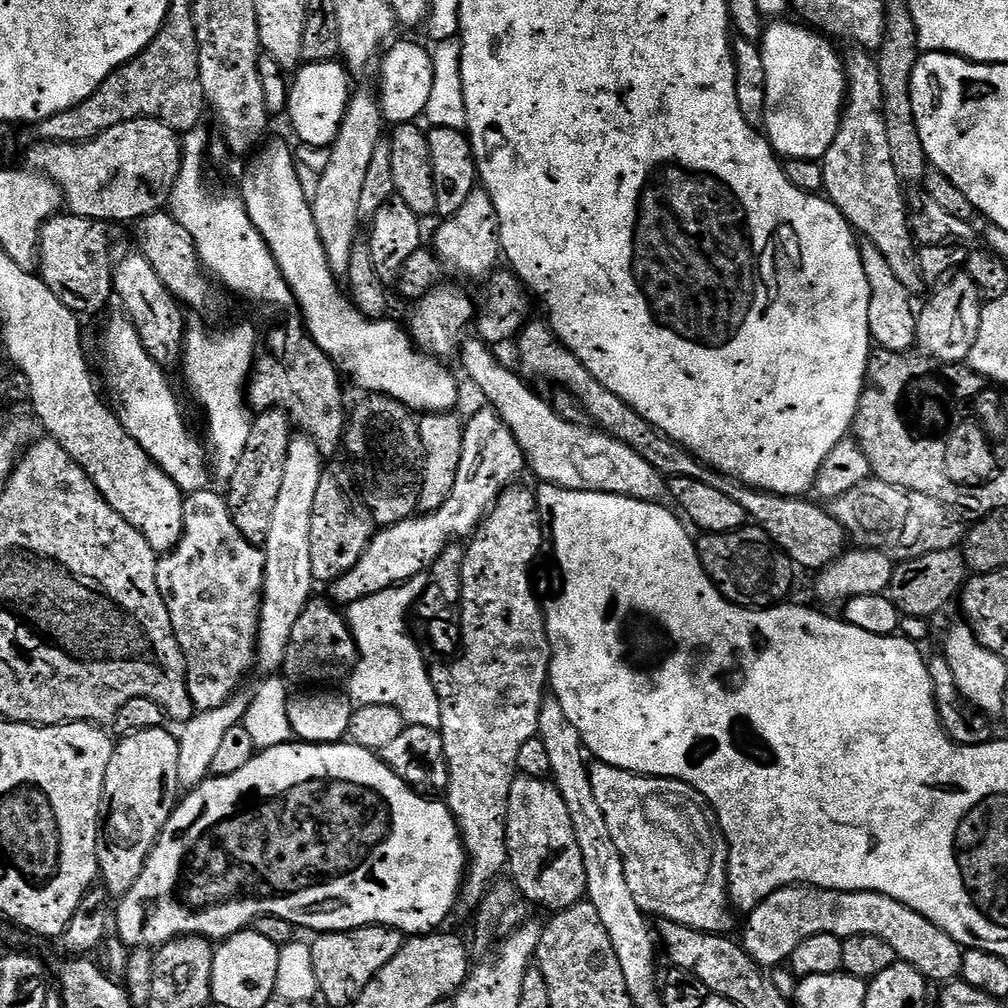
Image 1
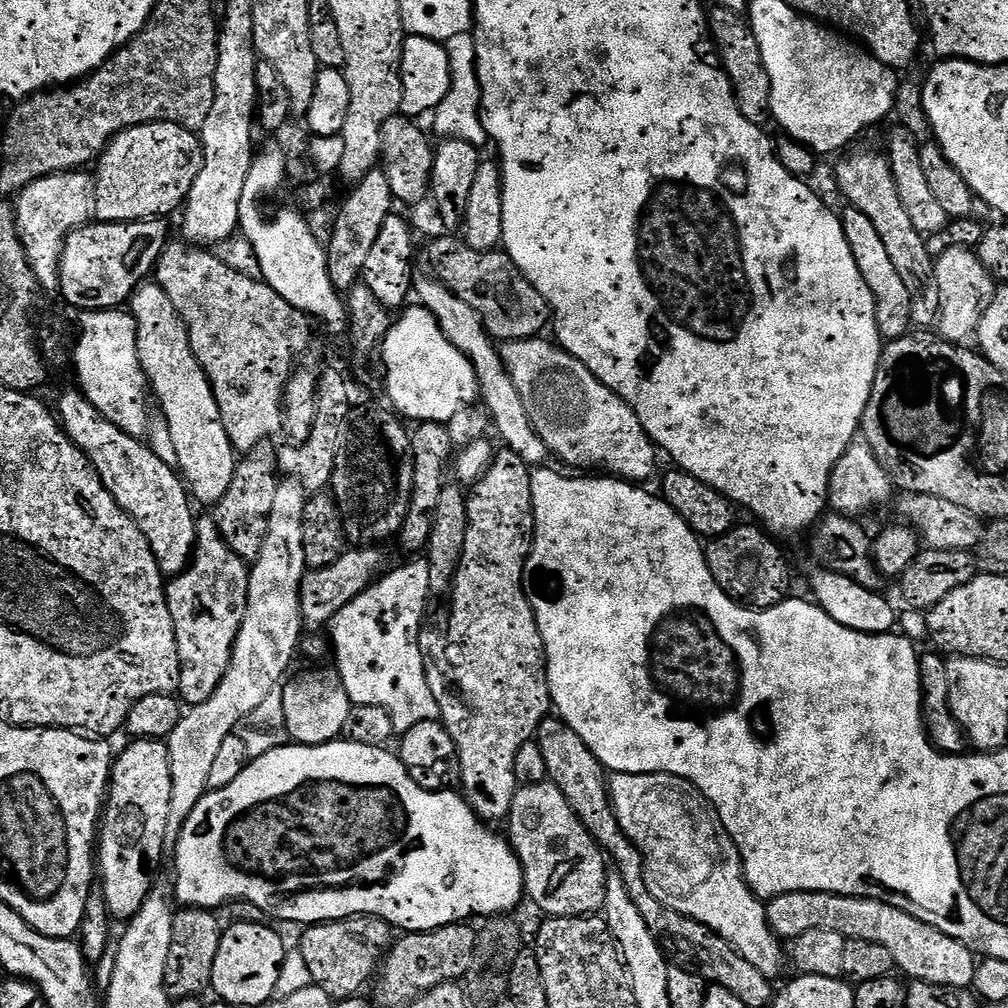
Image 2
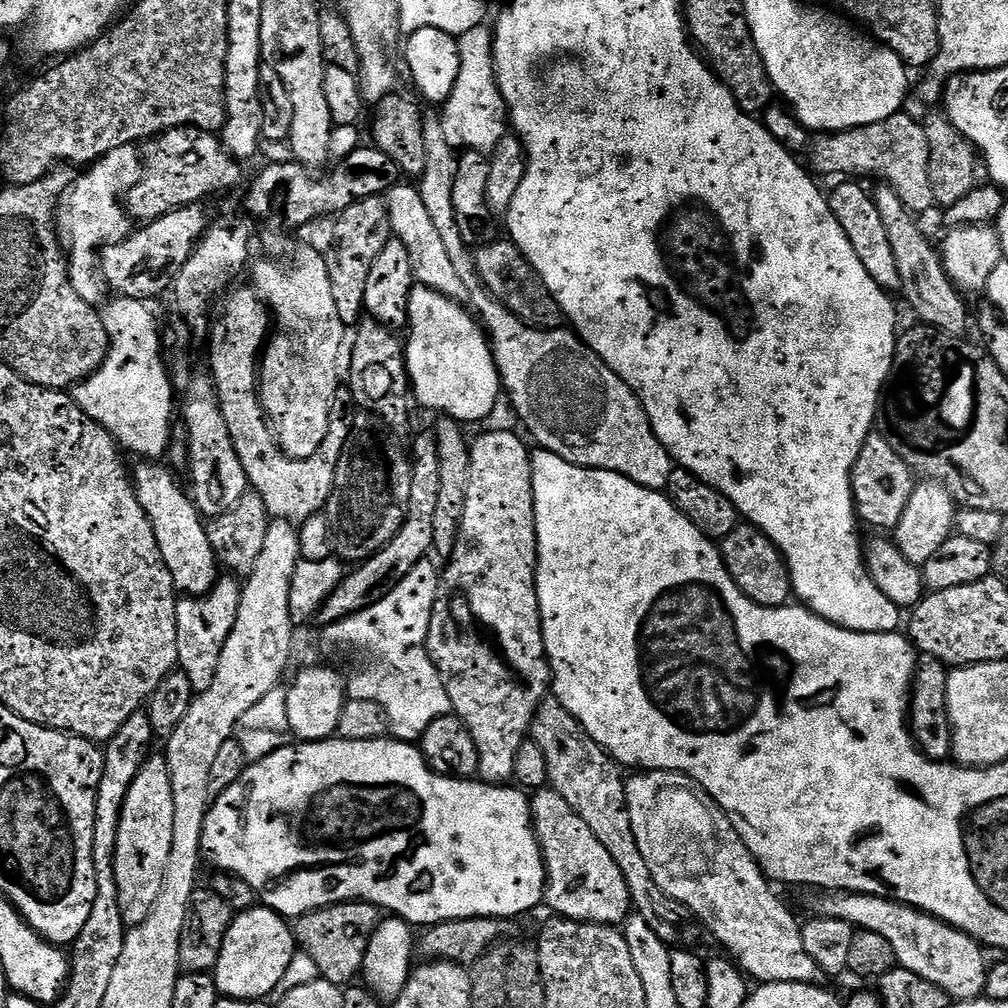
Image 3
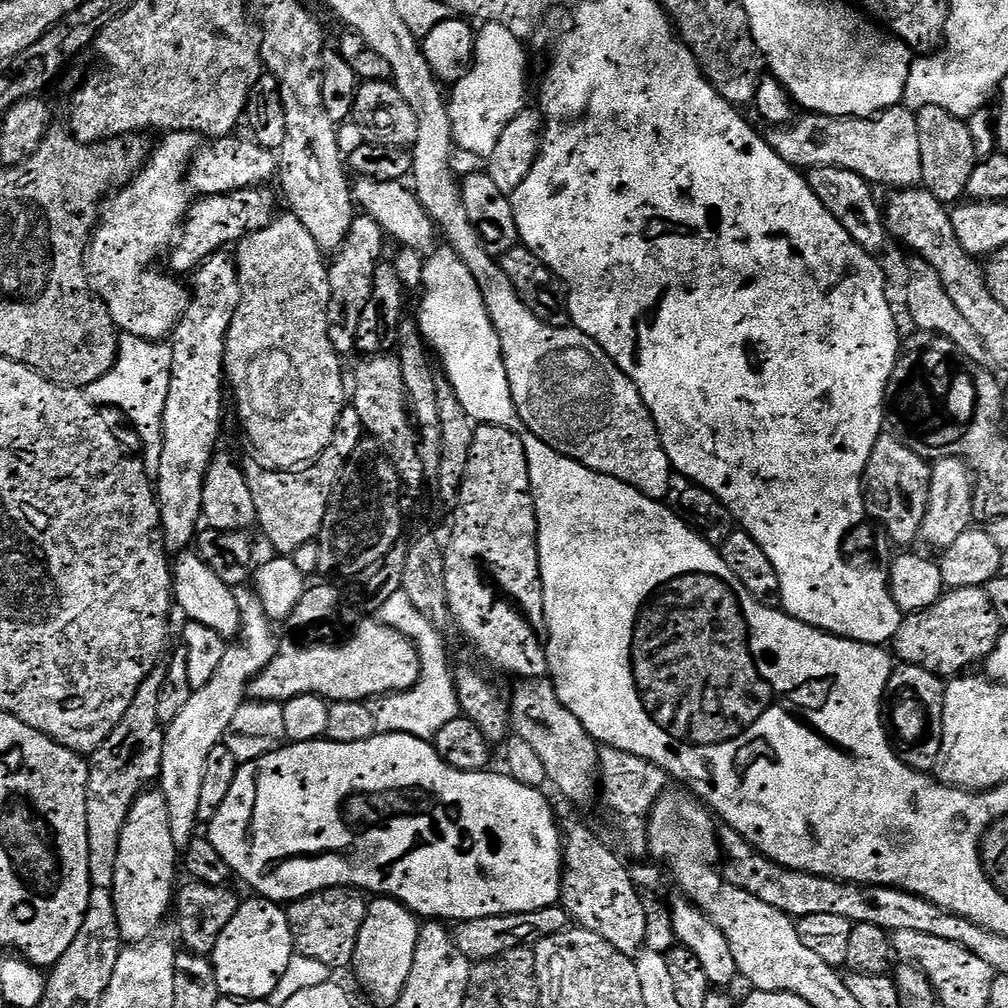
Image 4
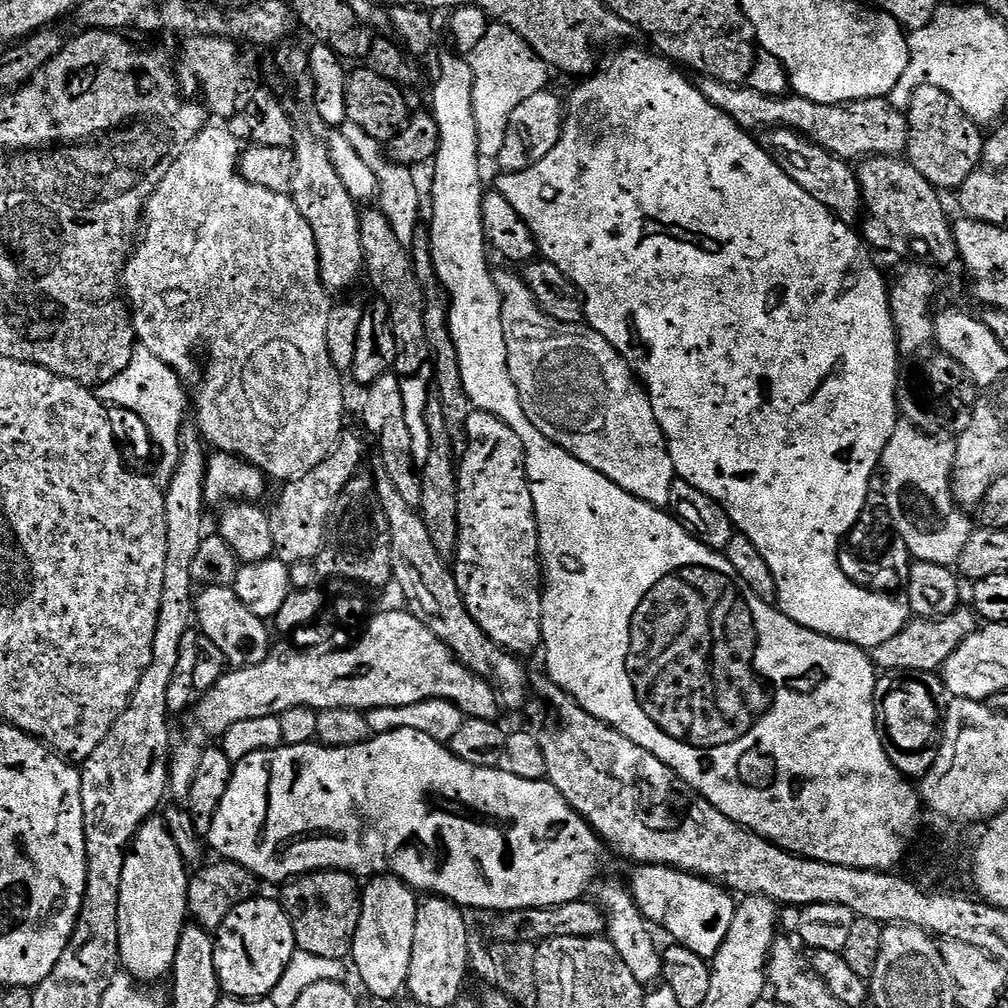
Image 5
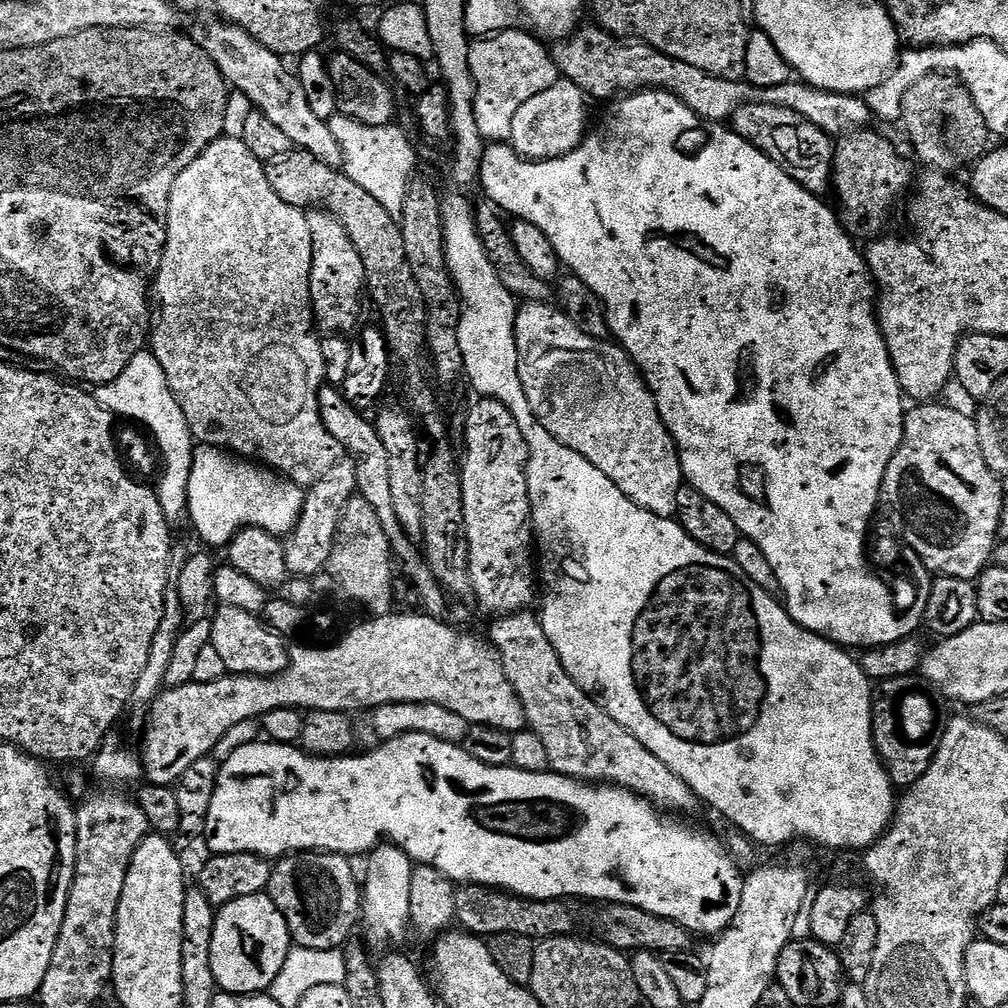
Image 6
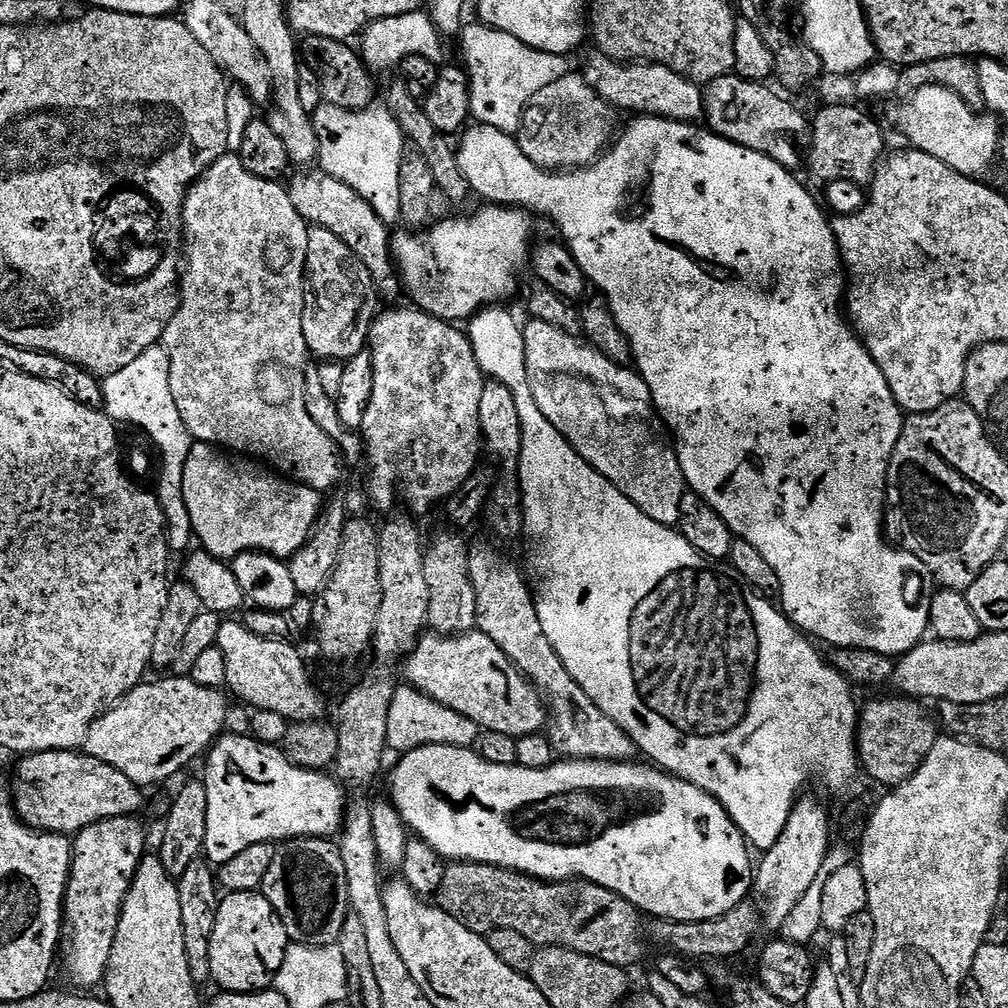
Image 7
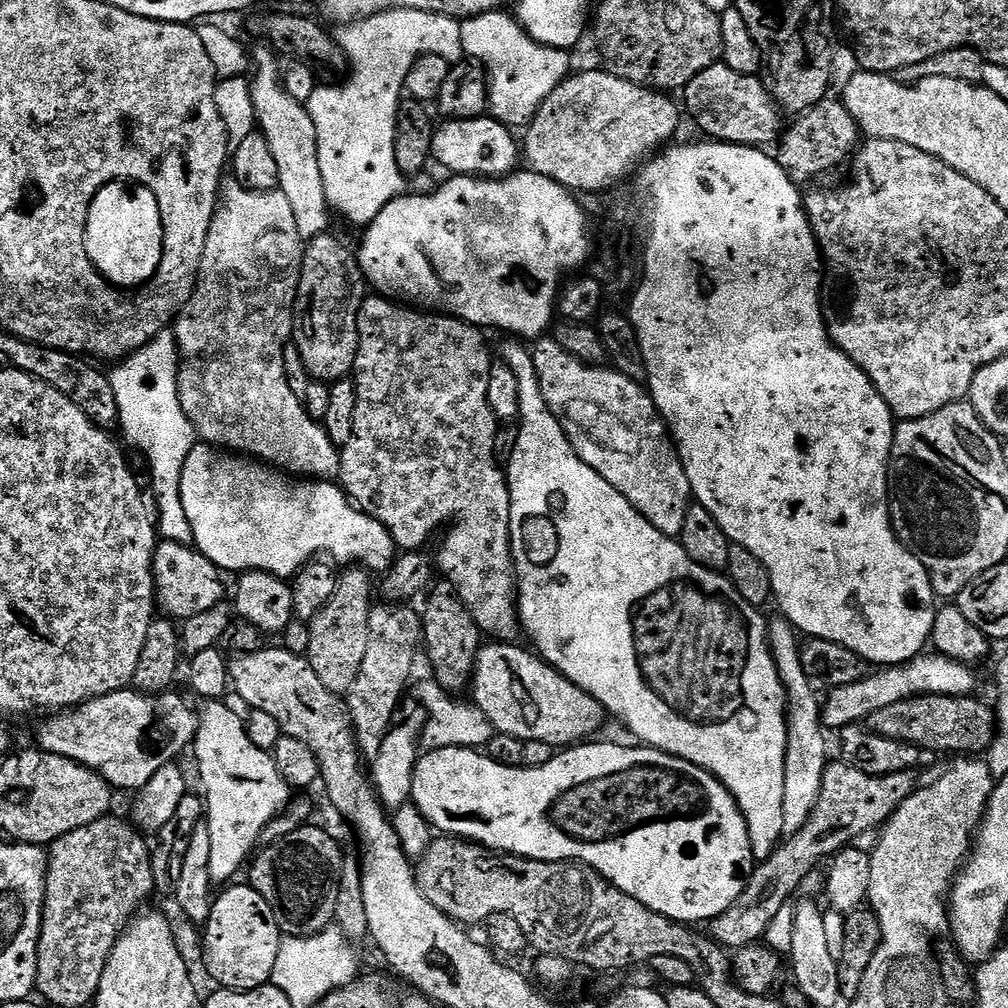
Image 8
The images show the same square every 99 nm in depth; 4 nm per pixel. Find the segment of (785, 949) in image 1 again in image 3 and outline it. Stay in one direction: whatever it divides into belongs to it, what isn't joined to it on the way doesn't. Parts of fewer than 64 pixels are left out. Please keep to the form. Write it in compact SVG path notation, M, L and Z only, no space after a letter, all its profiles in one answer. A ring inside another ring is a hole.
M837 891L821 896L824 897L812 904L817 917L838 918L853 929L882 934L882 938L890 942L899 967L918 974L918 978L926 978L926 982L934 982L934 986L941 988L953 1001L984 996L990 964L984 961L985 949L965 932L959 932L927 912L917 912L907 904L898 904L882 896Z

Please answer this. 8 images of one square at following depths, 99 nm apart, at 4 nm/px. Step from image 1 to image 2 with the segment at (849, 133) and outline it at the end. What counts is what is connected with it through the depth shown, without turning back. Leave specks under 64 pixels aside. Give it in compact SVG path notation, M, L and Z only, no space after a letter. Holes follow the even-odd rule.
M872 148L851 152L847 153L849 156L836 168L836 184L840 187L841 194L848 199L847 203L862 211L877 225L878 235L882 238L903 285L910 292L911 323L924 330L931 329L940 318L940 299L936 281L936 262L928 249L925 233L919 232L914 222L910 222L906 206L902 206L902 198L898 198L898 186L894 182L887 155L883 151L875 152Z

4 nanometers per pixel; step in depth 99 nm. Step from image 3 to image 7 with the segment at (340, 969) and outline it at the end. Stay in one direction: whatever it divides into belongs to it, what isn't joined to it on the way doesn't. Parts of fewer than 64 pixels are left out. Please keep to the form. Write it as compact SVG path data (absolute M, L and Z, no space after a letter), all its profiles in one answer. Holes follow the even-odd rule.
M302 836L299 840L281 843L264 879L262 894L280 915L289 941L292 942L303 941L313 946L335 945L342 934L342 926L350 915L352 899L346 882L346 862L342 862L339 847L331 839L323 836Z

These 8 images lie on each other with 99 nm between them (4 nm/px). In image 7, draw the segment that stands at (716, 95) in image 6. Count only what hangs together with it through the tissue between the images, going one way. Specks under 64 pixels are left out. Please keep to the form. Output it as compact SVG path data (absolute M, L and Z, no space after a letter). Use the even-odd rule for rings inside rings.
M603 54L595 55L588 60L586 79L604 100L617 109L625 108L631 114L664 116L668 120L685 122L700 122L705 119L705 89L689 76L678 74L672 68L661 64L621 62L611 60Z

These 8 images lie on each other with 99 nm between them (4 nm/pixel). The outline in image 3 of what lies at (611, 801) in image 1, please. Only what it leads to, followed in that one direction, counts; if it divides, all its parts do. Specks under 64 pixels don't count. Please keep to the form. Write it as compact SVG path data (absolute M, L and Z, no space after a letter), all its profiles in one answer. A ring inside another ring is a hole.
M644 770L627 777L624 789L634 838L638 838L638 850L642 850L642 858L646 858L646 866L650 866L654 882L669 898L683 904L697 921L701 920L728 947L727 955L753 981L816 984L822 973L802 946L801 921L796 921L791 910L772 893L773 885L728 821L728 815L717 811L689 784L688 777L671 772Z

